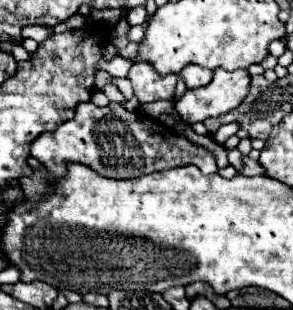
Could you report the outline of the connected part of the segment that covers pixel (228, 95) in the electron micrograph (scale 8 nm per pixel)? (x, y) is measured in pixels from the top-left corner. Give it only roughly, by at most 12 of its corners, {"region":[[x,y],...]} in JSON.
{"region":[[214,69],[206,87],[174,101],[190,125],[238,107],[246,69]]}

